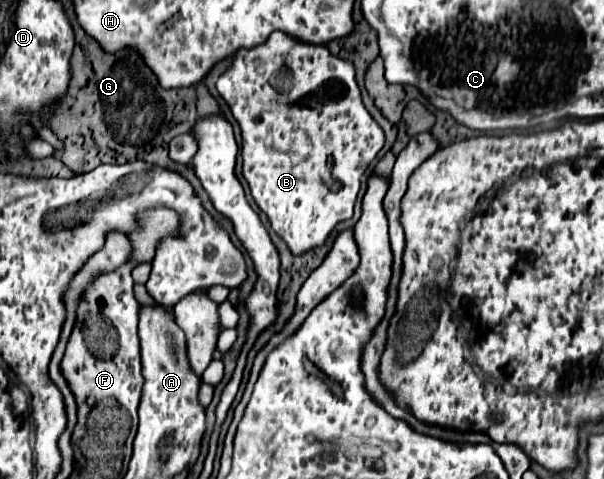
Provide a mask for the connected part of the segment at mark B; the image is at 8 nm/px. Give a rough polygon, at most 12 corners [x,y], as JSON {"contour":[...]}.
{"contour":[[275,30],[217,92],[293,256],[385,144],[355,64]]}

